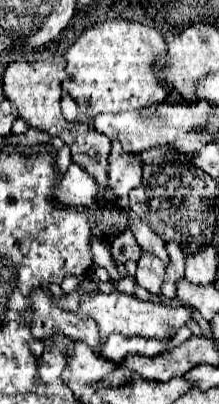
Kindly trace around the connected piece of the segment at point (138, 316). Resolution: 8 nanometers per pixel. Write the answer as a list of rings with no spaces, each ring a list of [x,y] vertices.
[[[80,287],[66,295],[64,299],[58,299],[54,297],[54,305],[64,309],[64,311],[70,311],[74,313],[76,317],[80,319],[92,319],[96,321],[98,325],[98,331],[100,331],[100,349],[104,347],[106,343],[106,337],[110,333],[120,333],[120,335],[142,335],[142,337],[162,337],[164,333],[176,333],[182,325],[186,325],[186,321],[190,319],[190,309],[188,307],[166,307],[166,305],[160,305],[156,301],[140,301],[136,299],[134,295],[126,295],[126,293],[120,293],[120,291],[114,291],[114,293],[84,293]]]

